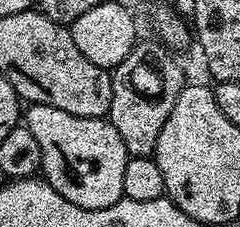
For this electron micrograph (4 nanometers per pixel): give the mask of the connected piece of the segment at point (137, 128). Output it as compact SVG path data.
M159 42L153 44L137 43L134 49L135 55L160 56L160 72L164 75L164 81L160 89L153 96L147 96L142 89L136 88L135 55L127 56L112 72L112 97L110 98L110 110L106 117L108 123L118 130L122 137L122 146L126 146L129 157L152 156L158 146L158 134L162 134L162 126L166 126L166 118L170 118L170 110L174 110L174 102L181 88L186 83L186 77L180 73L180 64L175 60L173 53L165 49Z

